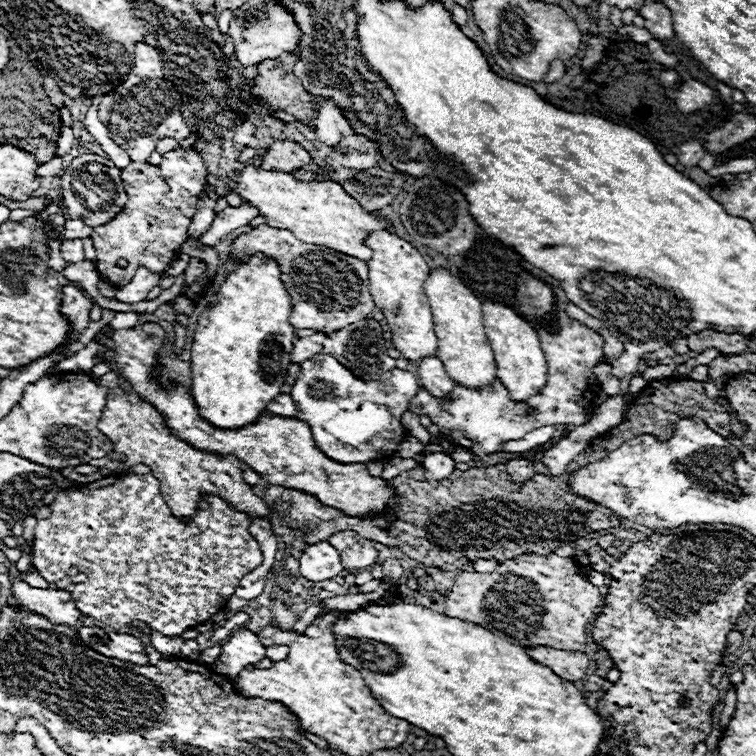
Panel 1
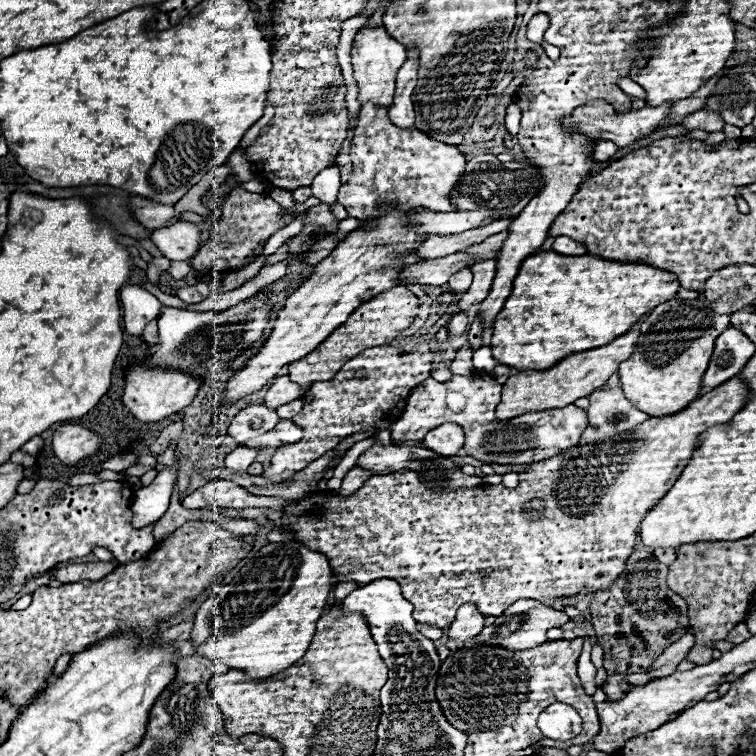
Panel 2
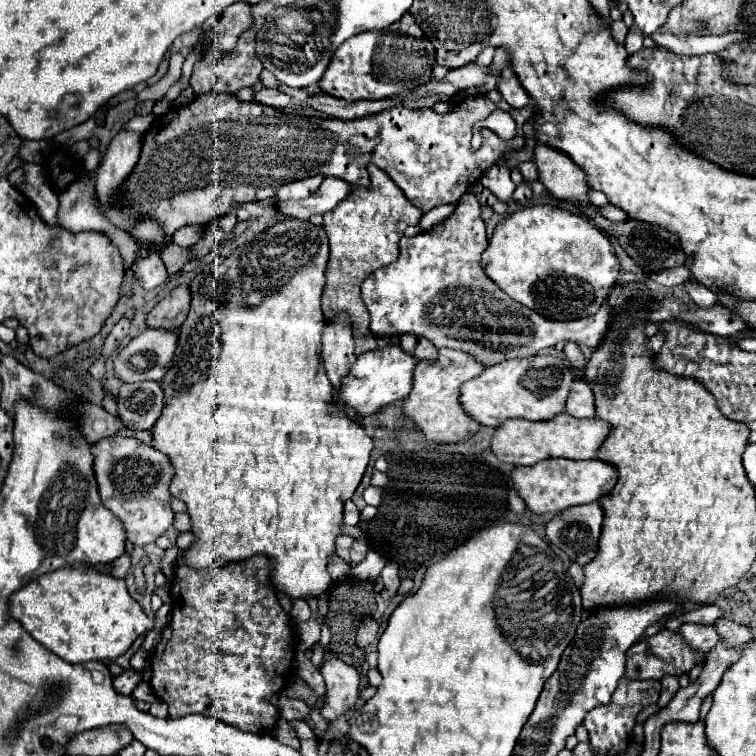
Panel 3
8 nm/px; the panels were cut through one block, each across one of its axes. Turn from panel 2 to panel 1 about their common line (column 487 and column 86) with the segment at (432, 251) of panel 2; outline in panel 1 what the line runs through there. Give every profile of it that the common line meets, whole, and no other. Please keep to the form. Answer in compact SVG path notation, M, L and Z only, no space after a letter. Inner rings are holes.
M68 220L66 222L66 230L64 230L64 238L66 240L84 240L84 238L90 238L92 232L94 230L90 226L84 226L84 222Z

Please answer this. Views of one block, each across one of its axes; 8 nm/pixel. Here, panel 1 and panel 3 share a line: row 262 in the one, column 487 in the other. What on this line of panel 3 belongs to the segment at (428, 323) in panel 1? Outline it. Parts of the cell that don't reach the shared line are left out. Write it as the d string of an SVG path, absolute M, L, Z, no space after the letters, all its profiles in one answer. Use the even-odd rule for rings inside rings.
M556 356L514 358L488 366L480 376L468 380L460 388L460 406L482 426L500 426L510 418L526 418L530 422L544 422L564 412L564 402L572 374Z

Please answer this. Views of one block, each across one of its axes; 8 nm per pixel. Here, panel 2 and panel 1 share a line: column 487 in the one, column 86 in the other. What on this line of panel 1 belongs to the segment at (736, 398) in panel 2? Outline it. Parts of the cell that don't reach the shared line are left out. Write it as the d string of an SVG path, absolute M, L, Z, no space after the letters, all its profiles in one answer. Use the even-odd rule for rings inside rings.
M112 474L112 476L106 476L102 480L90 482L90 484L82 484L82 486L72 488L72 490L64 490L62 494L56 496L56 502L50 508L52 508L52 514L48 518L44 518L44 520L38 520L38 524L34 528L34 540L32 540L32 564L34 564L34 568L48 582L62 580L62 576L66 576L70 568L76 568L78 572L82 572L86 576L86 582L76 584L74 590L72 590L72 598L76 600L76 606L80 608L80 612L84 616L96 618L96 620L108 624L114 630L122 630L122 628L126 628L126 626L130 626L134 622L144 622L146 626L150 626L156 632L162 632L166 636L178 636L184 630L190 630L190 628L206 622L208 618L212 618L216 612L224 610L228 600L230 600L230 596L234 594L240 578L244 578L248 572L252 572L256 566L262 564L260 546L258 546L256 538L248 532L248 524L250 522L246 520L244 514L232 510L226 502L222 502L222 498L206 496L200 502L200 510L198 510L196 516L192 516L192 520L178 522L172 516L170 508L166 506L164 498L160 494L160 488L158 488L158 480L152 474L146 474L146 476L138 476L138 474Z

